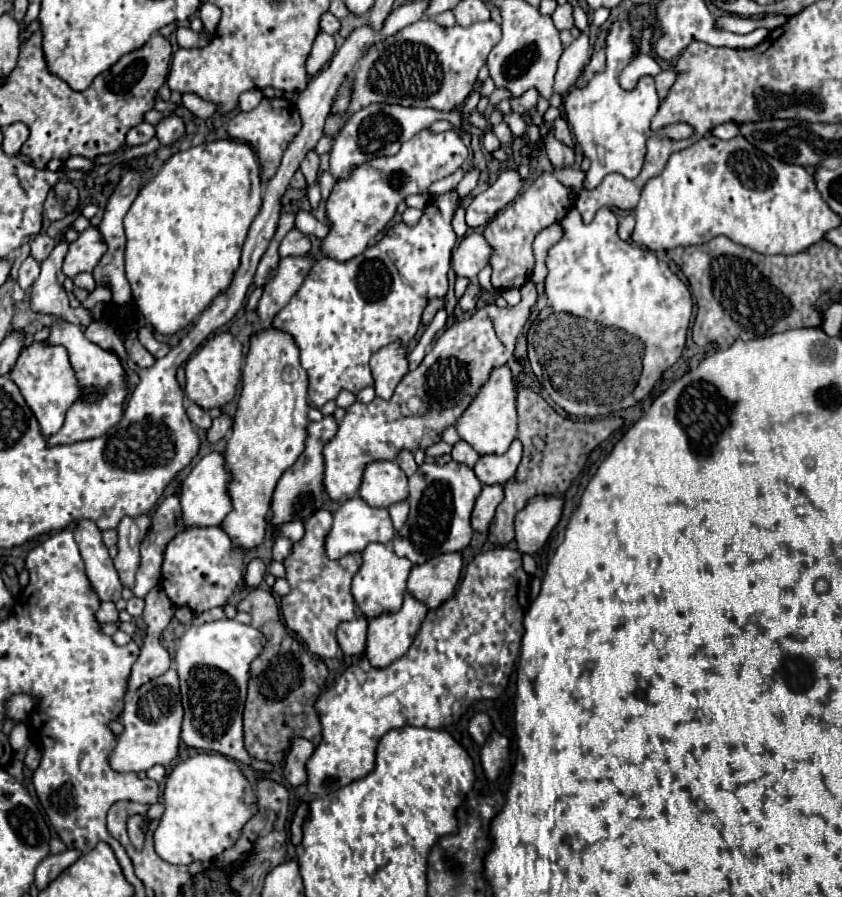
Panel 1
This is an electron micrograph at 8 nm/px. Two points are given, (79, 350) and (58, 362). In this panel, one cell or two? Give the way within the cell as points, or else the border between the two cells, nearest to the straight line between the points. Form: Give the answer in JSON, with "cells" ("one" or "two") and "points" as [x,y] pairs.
{"cells":"two","points":[[47,340],[52,345],[64,346],[67,349],[71,366],[74,367],[75,374],[78,376],[78,381],[83,390],[87,392]]}

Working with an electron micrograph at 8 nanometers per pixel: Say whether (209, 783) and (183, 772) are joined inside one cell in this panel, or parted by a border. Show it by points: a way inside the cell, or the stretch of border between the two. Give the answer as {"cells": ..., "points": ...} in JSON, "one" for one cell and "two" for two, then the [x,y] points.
{"cells":"one","points":[[197,775]]}

